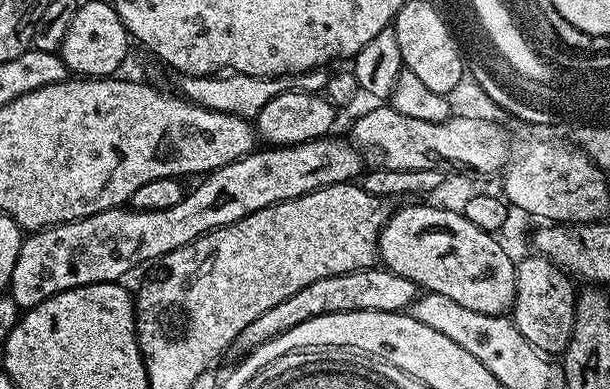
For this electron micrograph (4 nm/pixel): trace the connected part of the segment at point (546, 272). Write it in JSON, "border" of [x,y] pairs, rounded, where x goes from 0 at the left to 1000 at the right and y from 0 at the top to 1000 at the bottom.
{"border":[[[867,650],[862,666],[849,663],[846,679],[839,825],[851,846],[851,856],[857,856],[857,866],[864,866],[870,887],[877,887],[877,897],[908,918],[918,915],[936,877],[948,740],[939,740],[941,720],[928,699],[889,656]]]}

